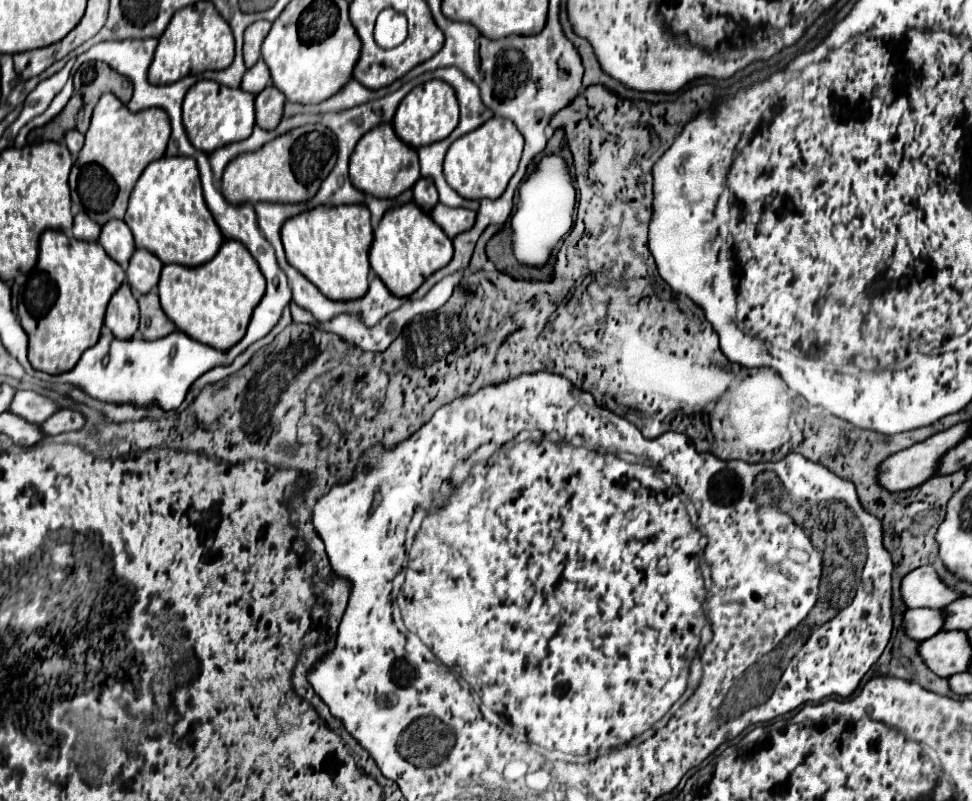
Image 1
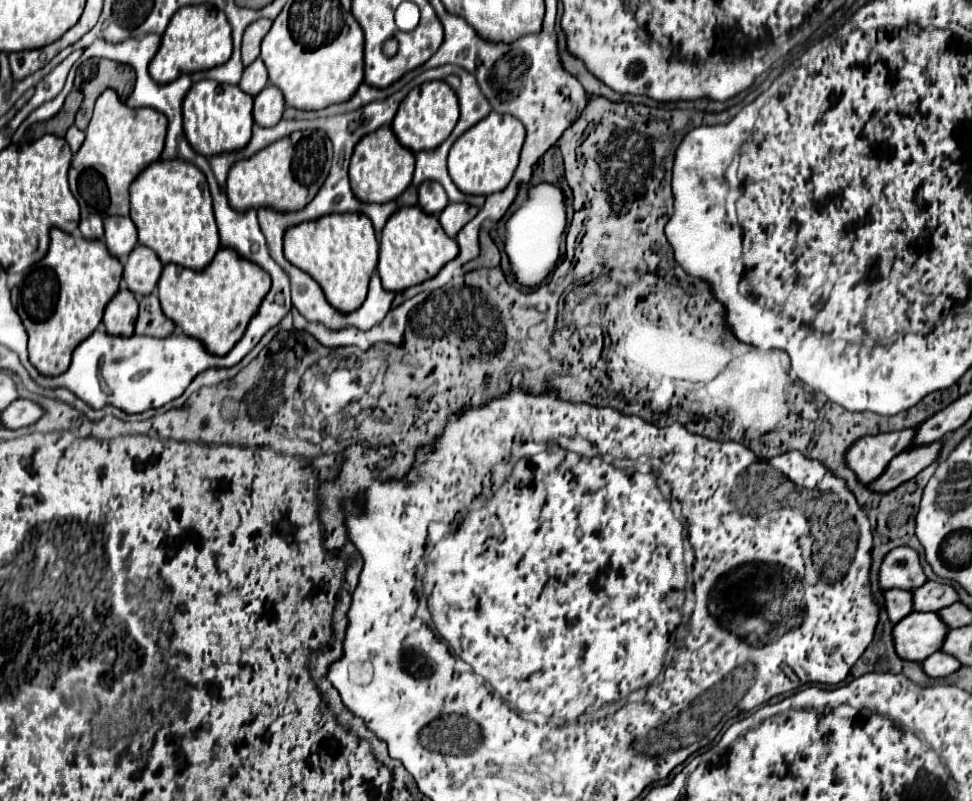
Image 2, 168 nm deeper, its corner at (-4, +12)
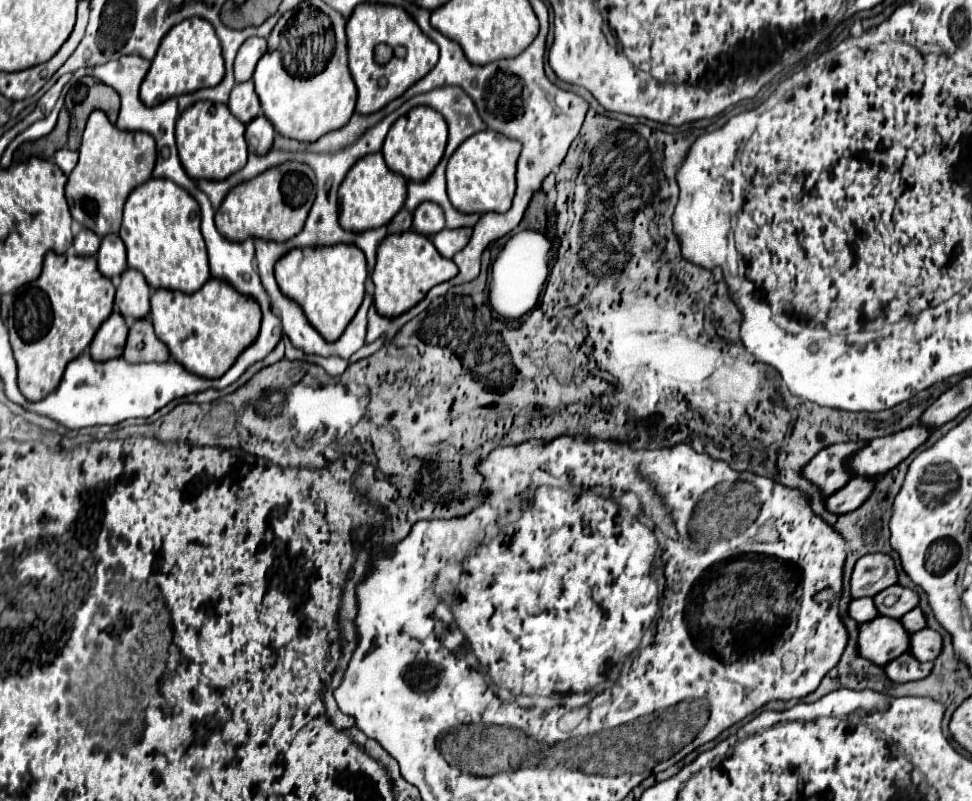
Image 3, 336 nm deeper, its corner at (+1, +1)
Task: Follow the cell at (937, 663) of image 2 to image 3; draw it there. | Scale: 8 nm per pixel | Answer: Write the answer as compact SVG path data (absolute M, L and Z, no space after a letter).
M901 655L889 665L885 665L885 673L895 683L909 683L919 681L931 675L931 663L919 663L913 655Z

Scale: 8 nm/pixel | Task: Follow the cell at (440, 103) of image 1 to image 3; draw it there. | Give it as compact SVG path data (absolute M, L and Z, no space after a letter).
M419 105L413 107L407 115L399 117L389 129L383 143L383 157L391 171L401 173L407 181L423 181L441 161L447 143L447 123L445 119L431 107Z

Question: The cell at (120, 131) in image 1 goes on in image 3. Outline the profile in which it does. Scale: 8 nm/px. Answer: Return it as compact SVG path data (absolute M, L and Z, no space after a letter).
M93 111L79 147L79 163L71 171L65 187L65 197L75 221L101 237L119 233L123 205L135 187L151 179L155 157L157 149L151 135L145 131L119 131L103 111Z

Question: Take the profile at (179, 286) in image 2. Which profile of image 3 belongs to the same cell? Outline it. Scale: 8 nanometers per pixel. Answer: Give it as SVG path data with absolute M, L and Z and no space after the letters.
M211 277L195 293L155 289L151 295L151 323L175 361L195 375L215 379L255 341L261 323L261 307L253 297L239 293L227 281Z

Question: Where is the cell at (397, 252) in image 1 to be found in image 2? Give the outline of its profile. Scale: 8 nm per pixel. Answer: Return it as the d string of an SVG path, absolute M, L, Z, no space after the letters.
M404 206L388 218L380 234L378 276L388 292L400 292L436 276L456 256L458 244L444 234L436 216L428 216L420 206Z

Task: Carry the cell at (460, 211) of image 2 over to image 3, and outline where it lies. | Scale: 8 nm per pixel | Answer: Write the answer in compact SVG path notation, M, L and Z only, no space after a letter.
M445 227L443 231L439 231L439 235L433 235L433 245L437 247L437 251L443 257L453 259L453 255L467 245L469 237L471 237L469 227L459 227L459 229L447 229Z

